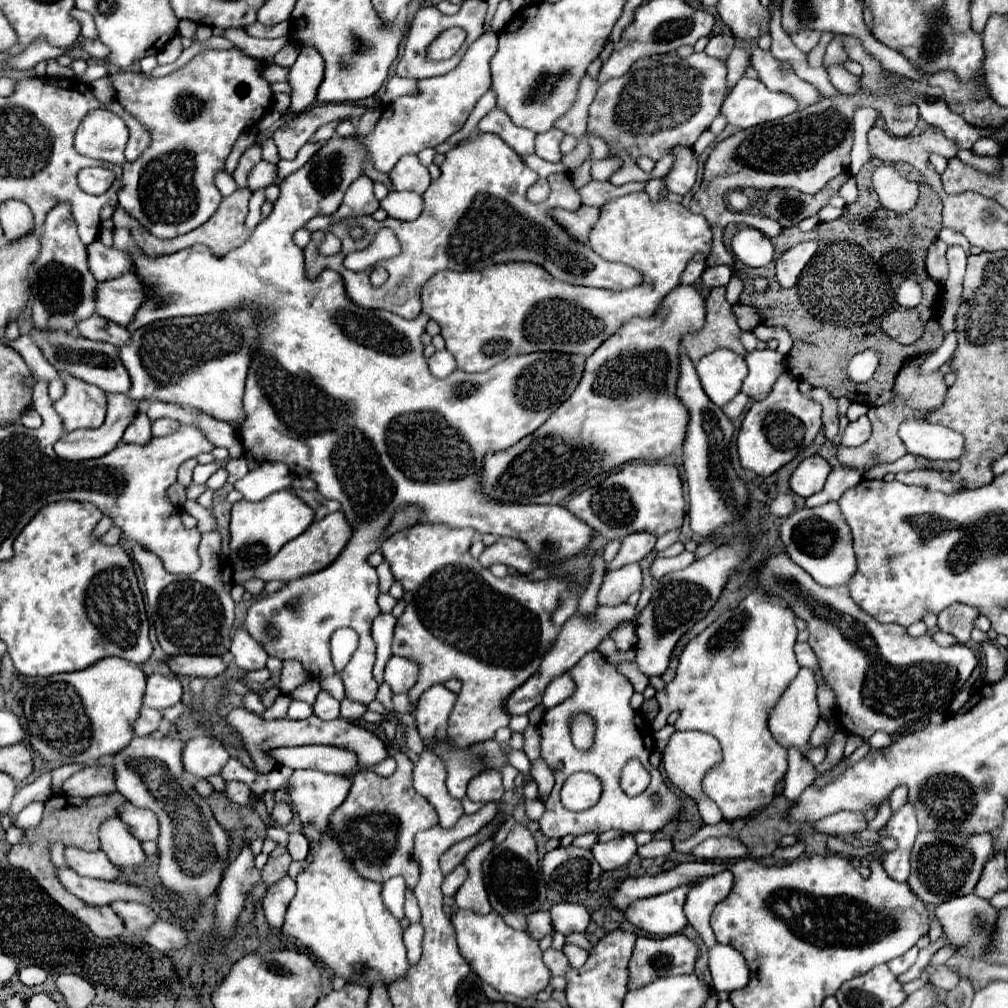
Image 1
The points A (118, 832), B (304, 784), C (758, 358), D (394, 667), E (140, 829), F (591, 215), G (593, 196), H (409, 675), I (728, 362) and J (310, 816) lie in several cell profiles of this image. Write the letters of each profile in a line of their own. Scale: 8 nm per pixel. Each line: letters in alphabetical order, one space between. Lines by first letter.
A
B J
C
D H
E
F
G
I

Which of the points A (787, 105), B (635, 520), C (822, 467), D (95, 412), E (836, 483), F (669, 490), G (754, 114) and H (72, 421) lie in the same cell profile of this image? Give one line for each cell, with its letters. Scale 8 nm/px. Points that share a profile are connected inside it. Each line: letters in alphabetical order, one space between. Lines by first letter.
A G
B F
C
D H
E

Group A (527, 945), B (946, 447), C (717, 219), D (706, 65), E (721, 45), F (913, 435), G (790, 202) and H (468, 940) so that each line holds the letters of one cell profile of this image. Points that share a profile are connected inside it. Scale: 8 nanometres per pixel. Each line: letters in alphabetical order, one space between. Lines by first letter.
A H
B F
C
D
E
G

